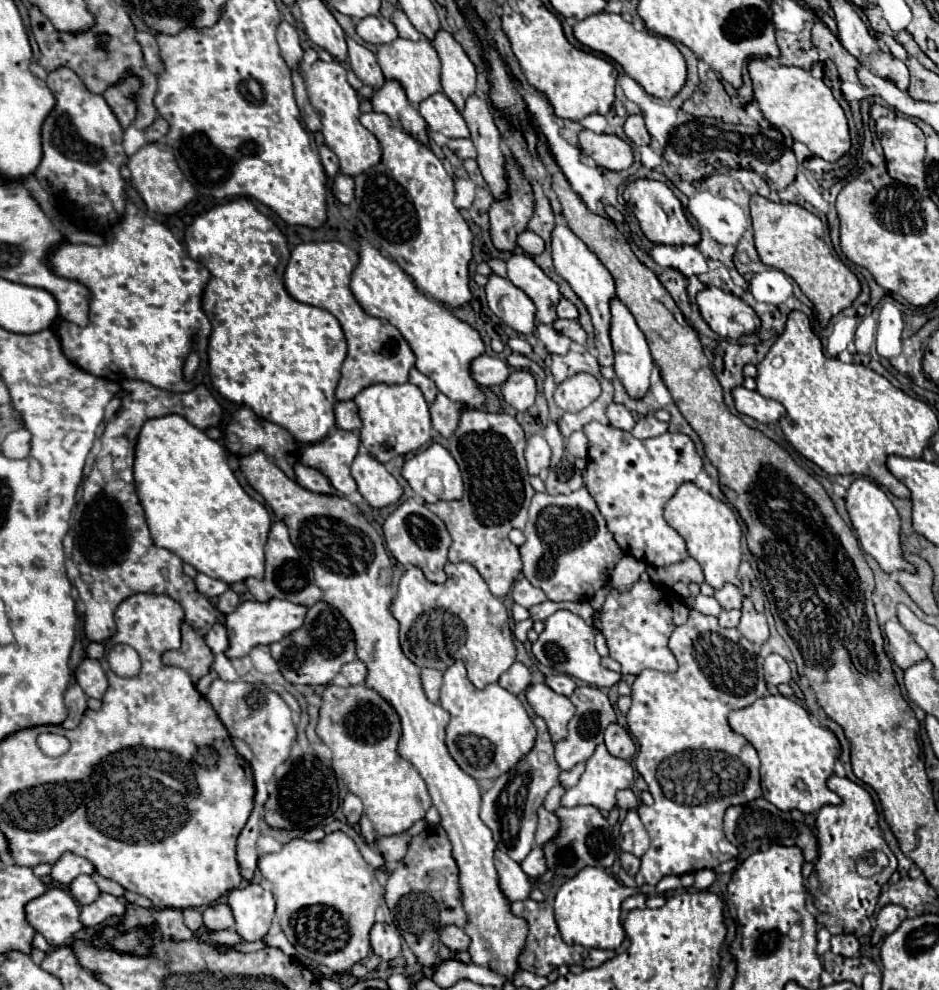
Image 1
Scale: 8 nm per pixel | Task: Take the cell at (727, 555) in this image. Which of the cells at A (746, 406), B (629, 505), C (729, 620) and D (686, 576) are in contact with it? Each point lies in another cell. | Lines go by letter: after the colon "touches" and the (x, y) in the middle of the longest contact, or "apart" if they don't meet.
A: apart
B: touches (670, 525)
C: apart
D: touches (700, 565)

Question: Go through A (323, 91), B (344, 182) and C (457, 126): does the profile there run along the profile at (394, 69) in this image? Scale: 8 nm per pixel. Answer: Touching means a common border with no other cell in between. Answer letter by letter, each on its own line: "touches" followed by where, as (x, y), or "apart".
A: apart
B: apart
C: touches (428, 97)

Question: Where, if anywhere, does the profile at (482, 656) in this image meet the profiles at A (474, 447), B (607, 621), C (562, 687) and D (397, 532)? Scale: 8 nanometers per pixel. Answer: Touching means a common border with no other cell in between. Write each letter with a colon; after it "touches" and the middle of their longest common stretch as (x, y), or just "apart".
A: touches (481, 576)
B: apart
C: apart
D: touches (426, 577)

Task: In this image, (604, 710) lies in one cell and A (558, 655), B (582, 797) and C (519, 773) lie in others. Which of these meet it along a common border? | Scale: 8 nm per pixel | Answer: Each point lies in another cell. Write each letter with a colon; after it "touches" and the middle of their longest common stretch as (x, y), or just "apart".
A: touches (591, 685)
B: touches (593, 751)
C: touches (555, 759)

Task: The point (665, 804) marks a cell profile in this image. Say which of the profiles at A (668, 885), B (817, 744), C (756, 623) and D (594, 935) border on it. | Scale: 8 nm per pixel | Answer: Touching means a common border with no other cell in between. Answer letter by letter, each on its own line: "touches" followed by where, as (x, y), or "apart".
A: touches (665, 876)
B: touches (747, 739)
C: touches (745, 637)
D: touches (644, 884)

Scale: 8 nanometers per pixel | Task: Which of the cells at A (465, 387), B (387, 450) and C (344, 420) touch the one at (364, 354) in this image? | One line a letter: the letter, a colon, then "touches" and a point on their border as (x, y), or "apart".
A: touches (378, 317)
B: touches (379, 382)
C: touches (345, 399)

